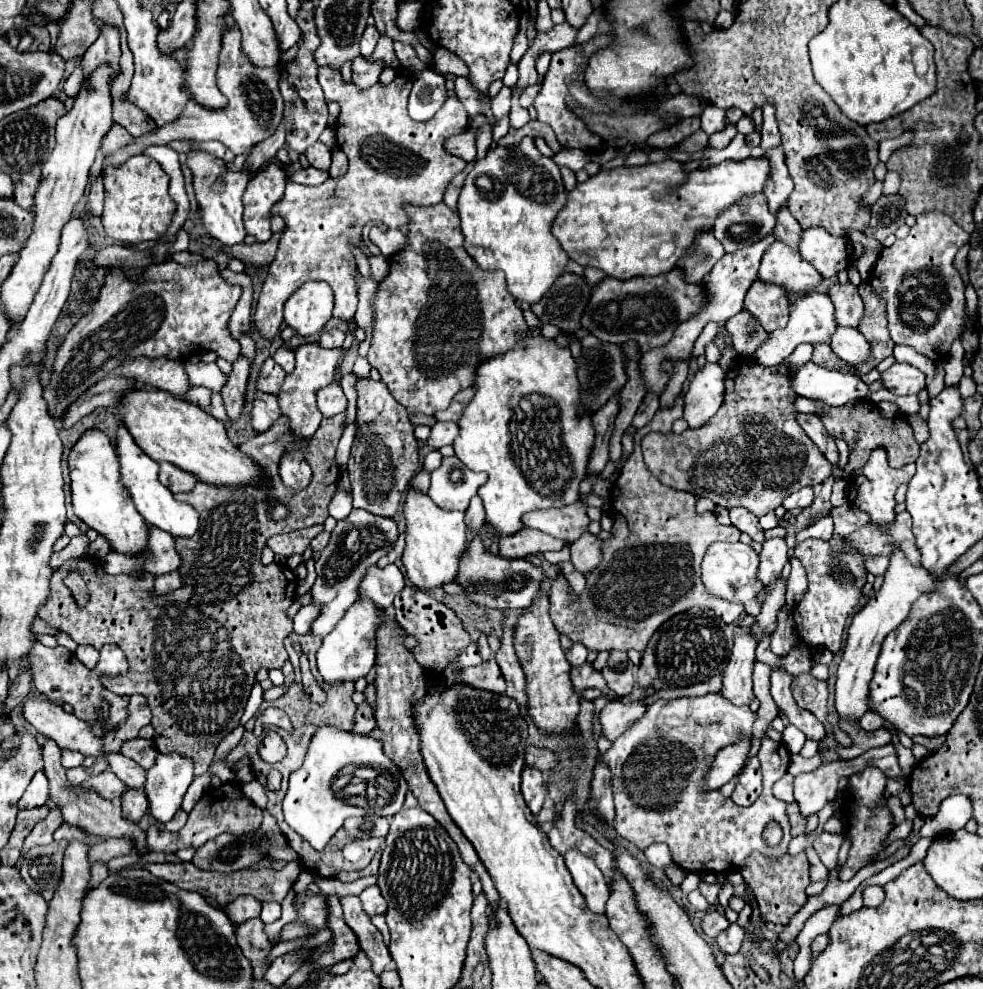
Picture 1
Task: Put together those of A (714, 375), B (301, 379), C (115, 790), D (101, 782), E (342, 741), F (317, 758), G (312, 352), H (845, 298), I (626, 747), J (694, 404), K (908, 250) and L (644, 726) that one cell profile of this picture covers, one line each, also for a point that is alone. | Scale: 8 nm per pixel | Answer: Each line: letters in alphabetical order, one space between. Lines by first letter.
A J
B G
C D
E F
H
I L
K

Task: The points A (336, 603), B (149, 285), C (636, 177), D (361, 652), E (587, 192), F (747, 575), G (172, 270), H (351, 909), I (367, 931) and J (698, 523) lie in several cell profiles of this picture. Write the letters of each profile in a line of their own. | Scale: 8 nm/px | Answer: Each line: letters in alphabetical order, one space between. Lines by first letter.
A
B G
C E
D
F
H I
J

